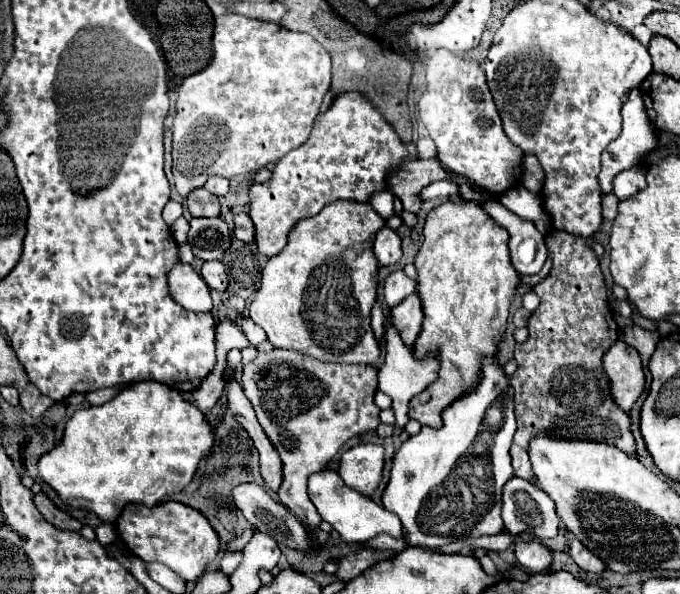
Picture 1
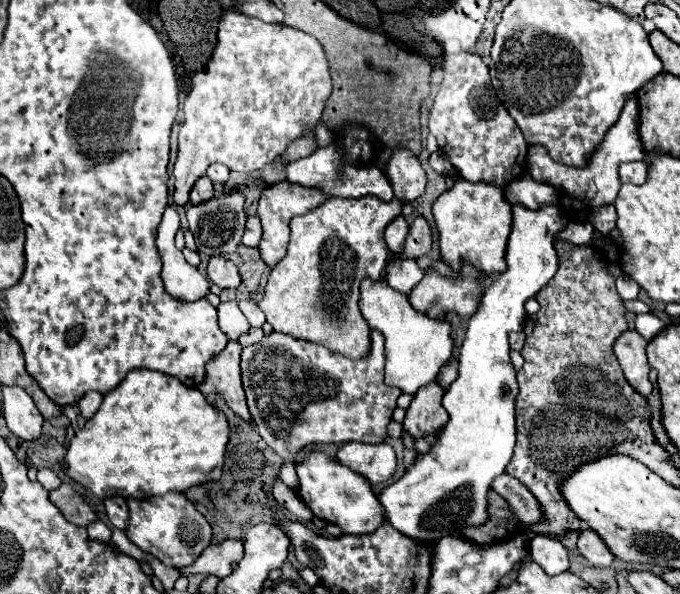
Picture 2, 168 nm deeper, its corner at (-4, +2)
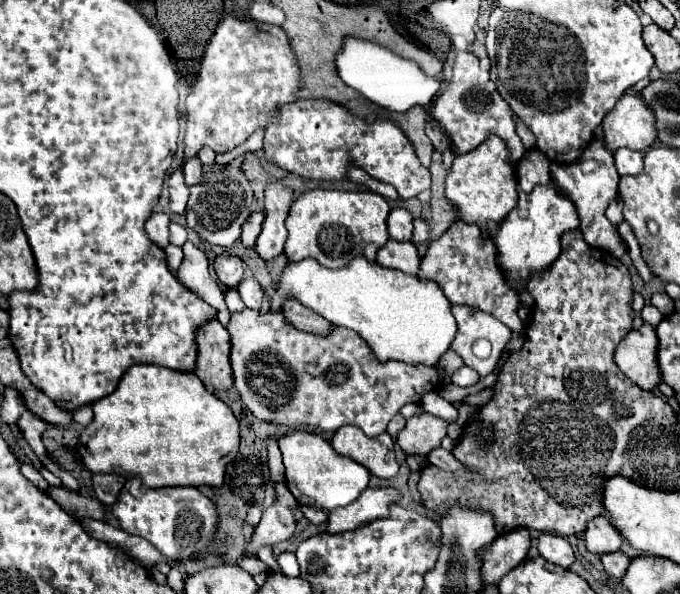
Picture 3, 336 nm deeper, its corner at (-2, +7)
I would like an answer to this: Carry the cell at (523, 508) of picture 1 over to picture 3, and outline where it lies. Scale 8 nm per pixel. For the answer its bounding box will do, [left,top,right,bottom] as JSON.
[427,448,469,472]

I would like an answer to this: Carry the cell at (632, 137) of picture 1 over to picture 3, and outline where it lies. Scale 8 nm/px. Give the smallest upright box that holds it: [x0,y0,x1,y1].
[551,140,627,256]

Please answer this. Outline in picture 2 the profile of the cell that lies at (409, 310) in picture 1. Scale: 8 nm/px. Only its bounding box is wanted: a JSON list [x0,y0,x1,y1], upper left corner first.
[409,265,481,319]

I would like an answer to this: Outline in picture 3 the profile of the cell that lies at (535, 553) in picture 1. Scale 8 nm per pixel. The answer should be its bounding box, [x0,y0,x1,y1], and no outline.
[539,534,575,568]

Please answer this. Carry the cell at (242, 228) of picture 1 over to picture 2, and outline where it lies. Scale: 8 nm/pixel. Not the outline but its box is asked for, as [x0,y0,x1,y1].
[243,215,261,247]

